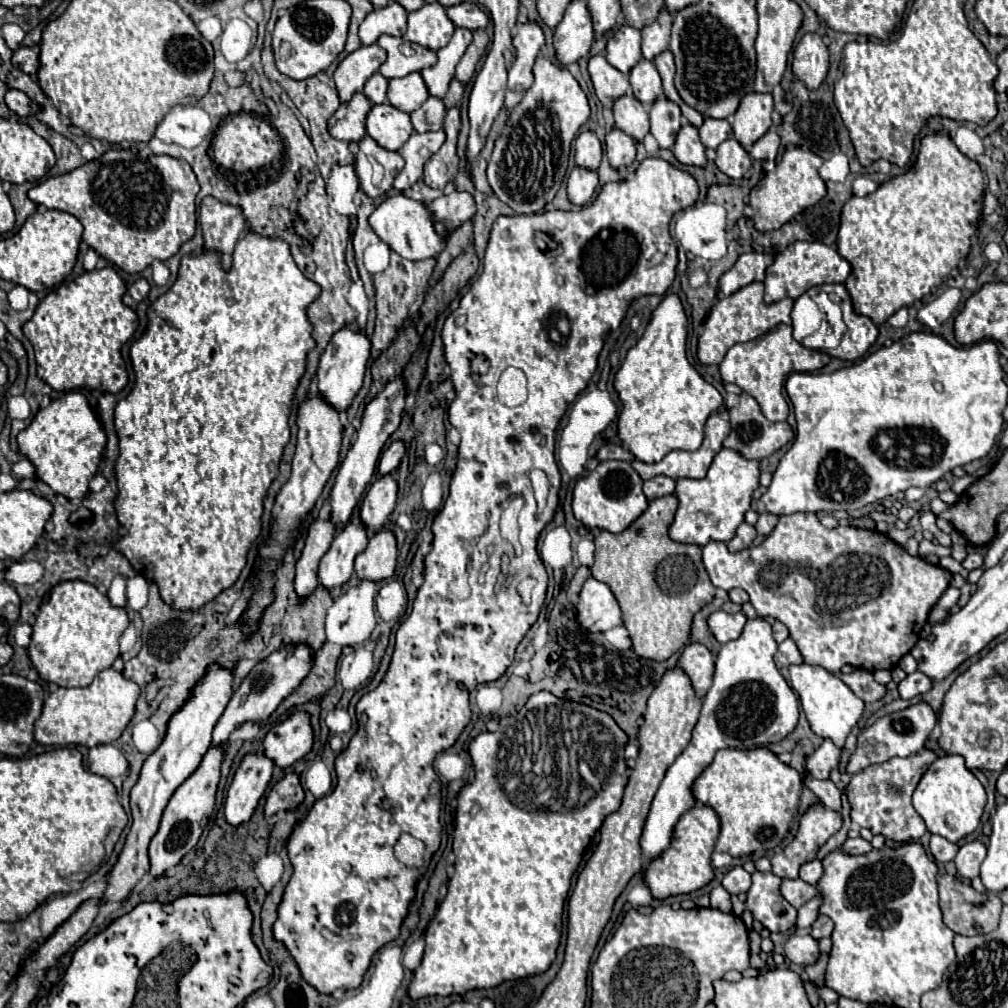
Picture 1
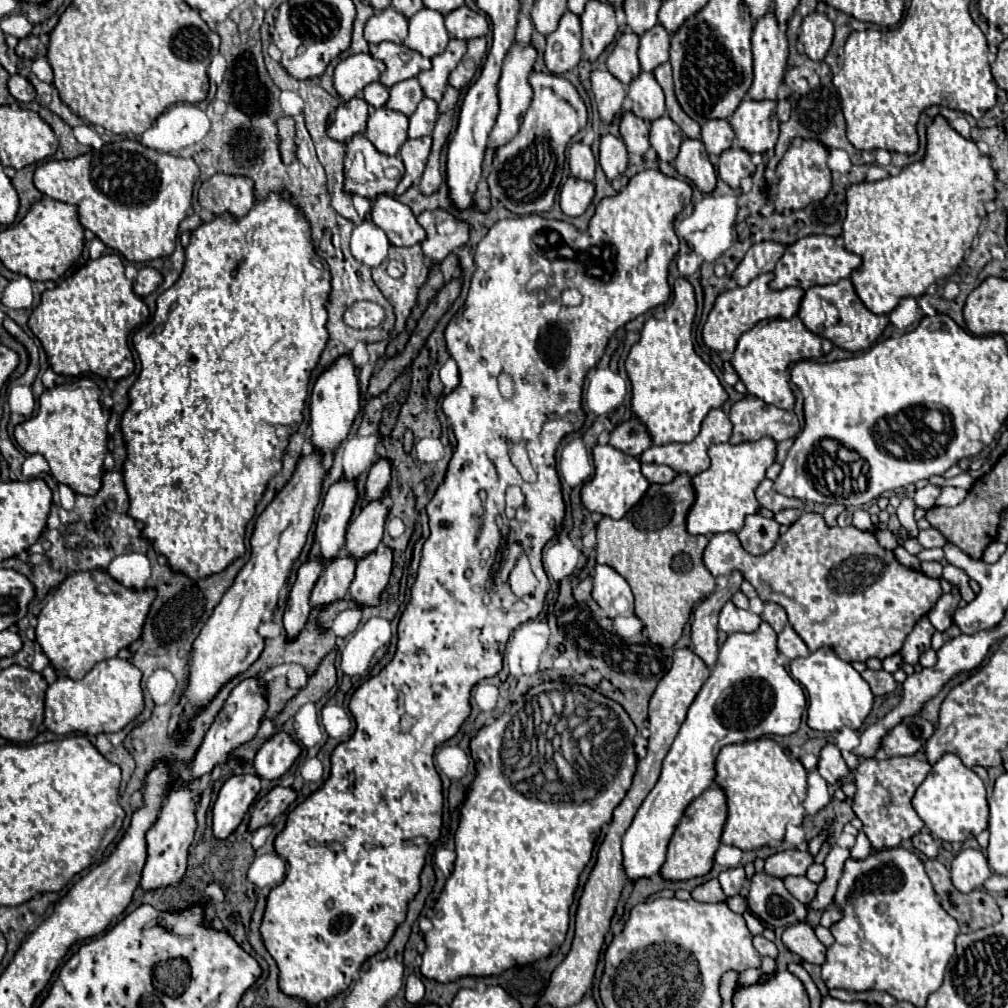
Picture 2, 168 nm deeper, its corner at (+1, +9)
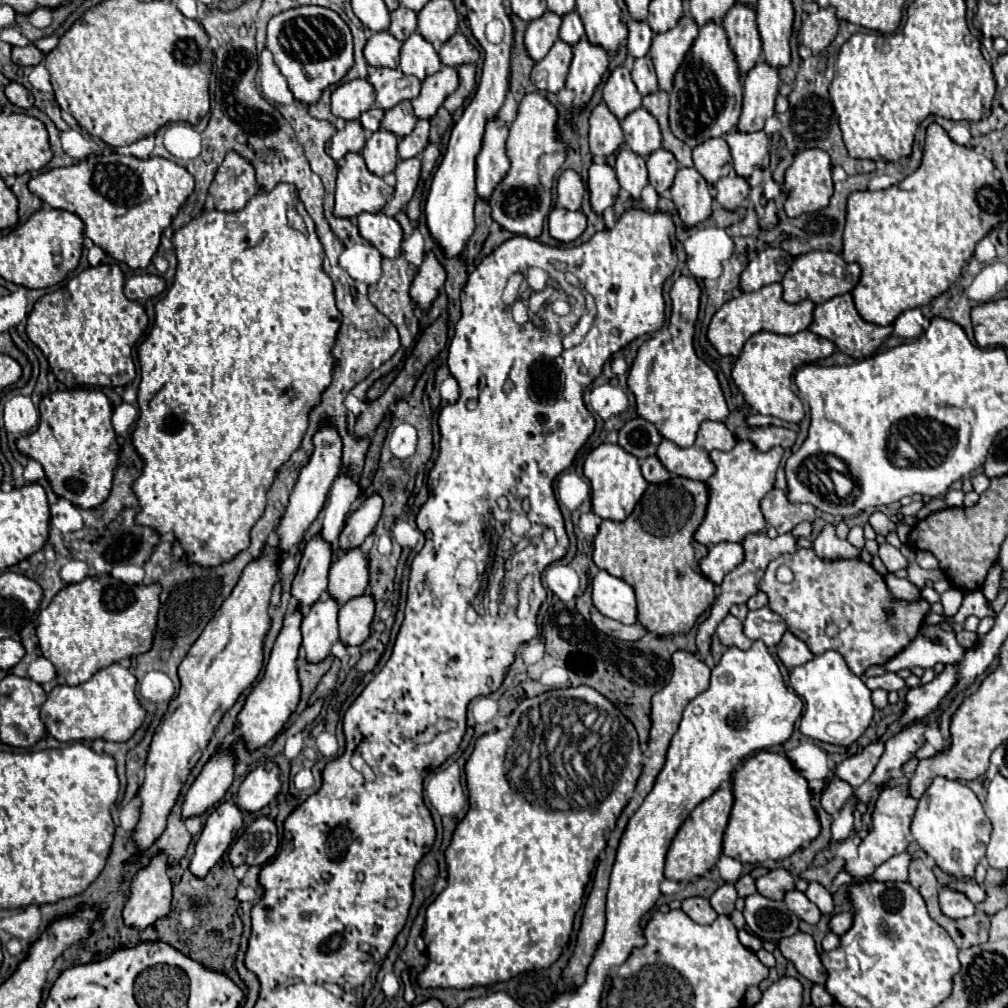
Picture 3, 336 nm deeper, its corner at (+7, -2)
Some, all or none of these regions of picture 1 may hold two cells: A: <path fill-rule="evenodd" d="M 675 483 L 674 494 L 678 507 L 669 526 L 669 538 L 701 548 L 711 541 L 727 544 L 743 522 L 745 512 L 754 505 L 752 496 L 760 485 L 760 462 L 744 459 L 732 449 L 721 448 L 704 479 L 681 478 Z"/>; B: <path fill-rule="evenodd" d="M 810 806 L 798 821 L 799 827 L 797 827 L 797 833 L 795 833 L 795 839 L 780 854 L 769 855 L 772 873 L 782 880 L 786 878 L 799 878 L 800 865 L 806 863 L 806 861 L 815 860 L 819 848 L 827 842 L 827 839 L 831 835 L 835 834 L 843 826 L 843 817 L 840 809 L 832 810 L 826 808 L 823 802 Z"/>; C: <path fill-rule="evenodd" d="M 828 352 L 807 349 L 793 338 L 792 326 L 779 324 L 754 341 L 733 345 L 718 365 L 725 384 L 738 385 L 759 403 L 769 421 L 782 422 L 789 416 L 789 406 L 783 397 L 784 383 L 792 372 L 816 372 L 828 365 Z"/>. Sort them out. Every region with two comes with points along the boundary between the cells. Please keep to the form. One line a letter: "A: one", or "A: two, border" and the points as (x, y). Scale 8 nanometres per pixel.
A: one
B: one
C: one

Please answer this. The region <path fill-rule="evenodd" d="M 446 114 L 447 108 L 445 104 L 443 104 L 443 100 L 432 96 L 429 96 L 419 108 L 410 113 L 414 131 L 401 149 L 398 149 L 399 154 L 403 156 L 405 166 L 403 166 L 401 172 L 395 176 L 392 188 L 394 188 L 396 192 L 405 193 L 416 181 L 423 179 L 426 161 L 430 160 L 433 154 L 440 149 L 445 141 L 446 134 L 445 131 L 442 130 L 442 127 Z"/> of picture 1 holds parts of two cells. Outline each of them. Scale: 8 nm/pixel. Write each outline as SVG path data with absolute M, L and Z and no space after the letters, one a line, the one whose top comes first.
M429 96L419 108L410 113L411 123L417 133L440 131L447 114L443 100Z
M415 130L411 133L406 143L398 149L403 156L405 166L401 172L395 176L392 188L396 192L406 192L416 183L423 179L424 165L430 160L433 154L443 145L446 138L444 130L417 133Z

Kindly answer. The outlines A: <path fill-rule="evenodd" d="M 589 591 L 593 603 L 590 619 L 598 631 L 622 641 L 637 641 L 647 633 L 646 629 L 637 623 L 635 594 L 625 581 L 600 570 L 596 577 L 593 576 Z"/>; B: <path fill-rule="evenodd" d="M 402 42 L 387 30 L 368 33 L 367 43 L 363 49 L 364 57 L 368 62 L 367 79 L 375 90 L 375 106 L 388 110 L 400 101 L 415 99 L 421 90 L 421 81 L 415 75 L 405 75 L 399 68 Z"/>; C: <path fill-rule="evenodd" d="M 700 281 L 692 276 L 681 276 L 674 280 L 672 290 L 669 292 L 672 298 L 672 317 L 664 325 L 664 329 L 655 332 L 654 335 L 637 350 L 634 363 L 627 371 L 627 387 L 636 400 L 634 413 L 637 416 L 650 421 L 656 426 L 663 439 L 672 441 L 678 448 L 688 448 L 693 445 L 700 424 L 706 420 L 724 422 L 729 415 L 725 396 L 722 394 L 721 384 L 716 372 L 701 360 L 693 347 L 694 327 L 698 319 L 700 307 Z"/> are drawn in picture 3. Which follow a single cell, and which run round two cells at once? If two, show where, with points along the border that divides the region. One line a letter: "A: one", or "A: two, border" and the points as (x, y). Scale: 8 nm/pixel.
A: two, border (593, 608), (601, 614), (624, 624), (629, 625), (636, 622)
B: two, border (369, 66), (384, 66), (398, 68)
C: one

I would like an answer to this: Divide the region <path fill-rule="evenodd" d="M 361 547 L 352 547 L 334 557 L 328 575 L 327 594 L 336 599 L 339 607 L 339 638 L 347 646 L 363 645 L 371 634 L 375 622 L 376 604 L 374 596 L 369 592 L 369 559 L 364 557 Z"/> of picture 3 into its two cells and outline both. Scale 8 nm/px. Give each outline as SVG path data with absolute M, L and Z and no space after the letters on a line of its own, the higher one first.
M352 547L334 557L328 575L327 594L336 599L338 605L344 605L352 597L363 595L369 588L369 559L364 557L361 547Z
M369 589L339 607L339 638L342 642L347 646L363 645L371 634L373 625L370 623L375 622L375 610L374 596Z

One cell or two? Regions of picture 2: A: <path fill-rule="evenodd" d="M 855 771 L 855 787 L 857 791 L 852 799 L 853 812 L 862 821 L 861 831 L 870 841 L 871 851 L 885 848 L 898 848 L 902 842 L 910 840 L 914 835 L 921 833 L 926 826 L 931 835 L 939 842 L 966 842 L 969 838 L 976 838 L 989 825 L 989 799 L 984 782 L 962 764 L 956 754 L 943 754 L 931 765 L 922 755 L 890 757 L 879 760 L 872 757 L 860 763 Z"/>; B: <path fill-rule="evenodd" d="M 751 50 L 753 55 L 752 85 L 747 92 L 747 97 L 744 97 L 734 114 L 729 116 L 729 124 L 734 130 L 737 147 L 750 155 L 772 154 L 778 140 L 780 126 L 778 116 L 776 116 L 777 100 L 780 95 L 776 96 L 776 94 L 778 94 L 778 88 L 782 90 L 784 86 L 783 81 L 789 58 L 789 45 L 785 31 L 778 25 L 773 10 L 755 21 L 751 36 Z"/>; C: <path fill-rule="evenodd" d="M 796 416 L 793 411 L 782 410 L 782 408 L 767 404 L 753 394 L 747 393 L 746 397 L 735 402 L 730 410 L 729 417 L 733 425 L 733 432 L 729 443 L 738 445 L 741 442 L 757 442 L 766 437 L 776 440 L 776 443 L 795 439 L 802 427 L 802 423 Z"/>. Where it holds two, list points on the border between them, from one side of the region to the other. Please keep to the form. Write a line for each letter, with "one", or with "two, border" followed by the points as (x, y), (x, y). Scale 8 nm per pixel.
A: two, border (932, 765), (911, 797), (911, 806), (925, 825)
B: two, border (746, 97), (756, 100), (770, 99), (776, 101)
C: one

